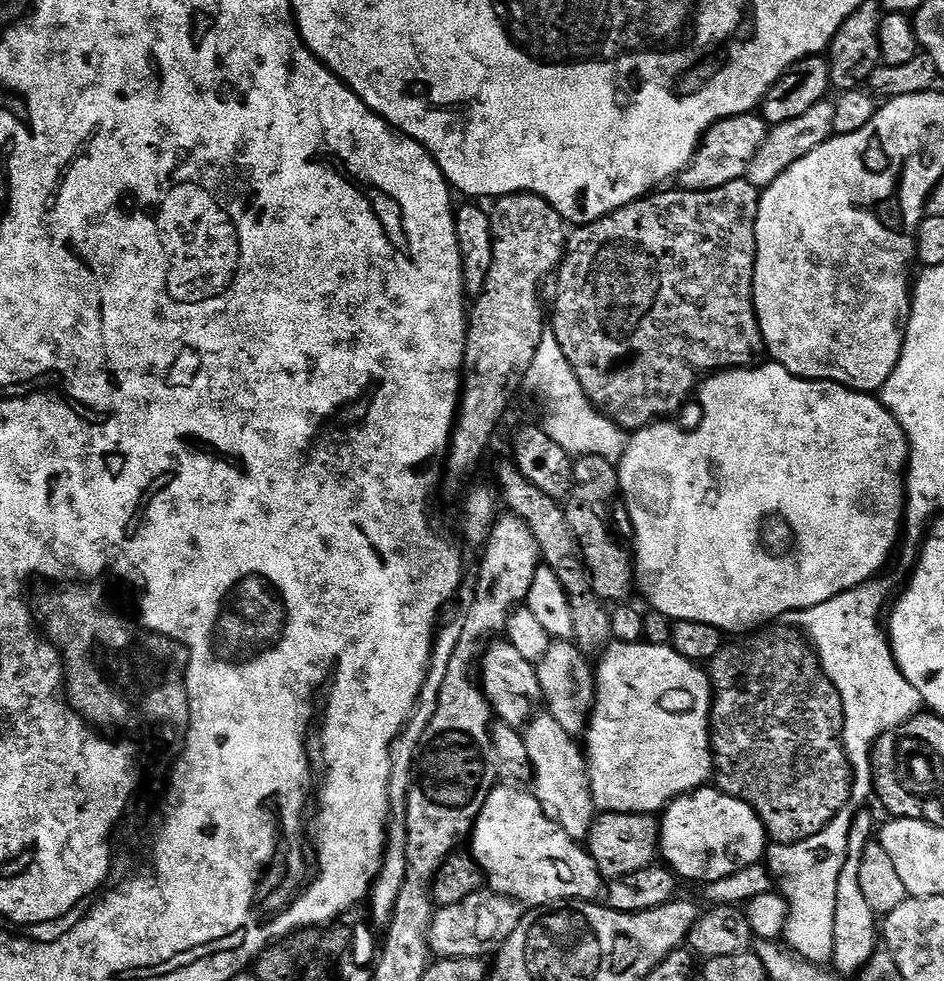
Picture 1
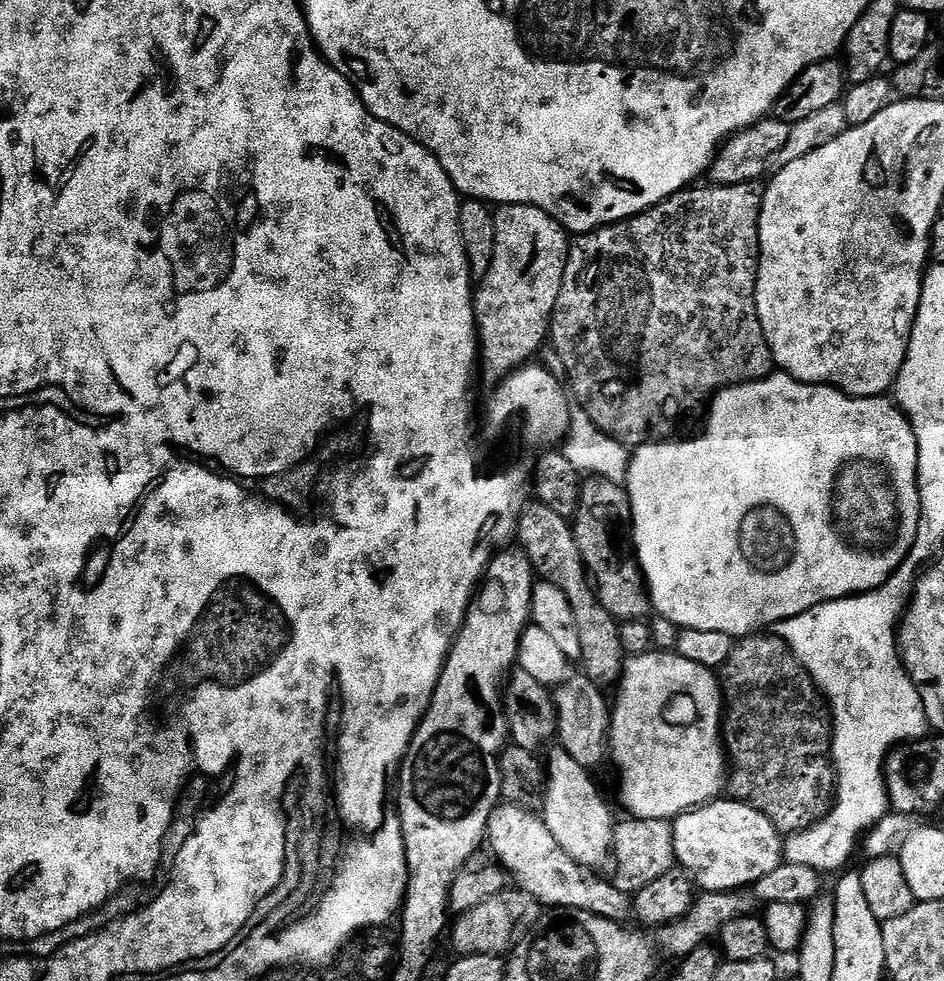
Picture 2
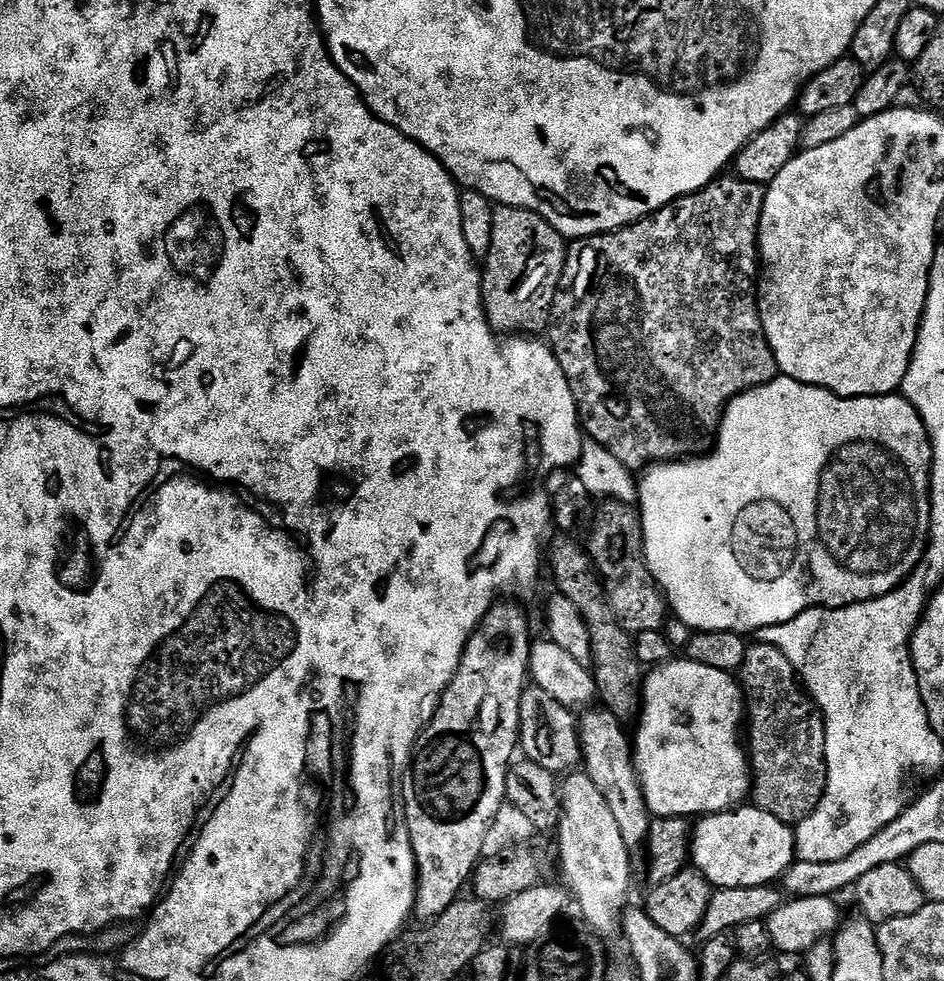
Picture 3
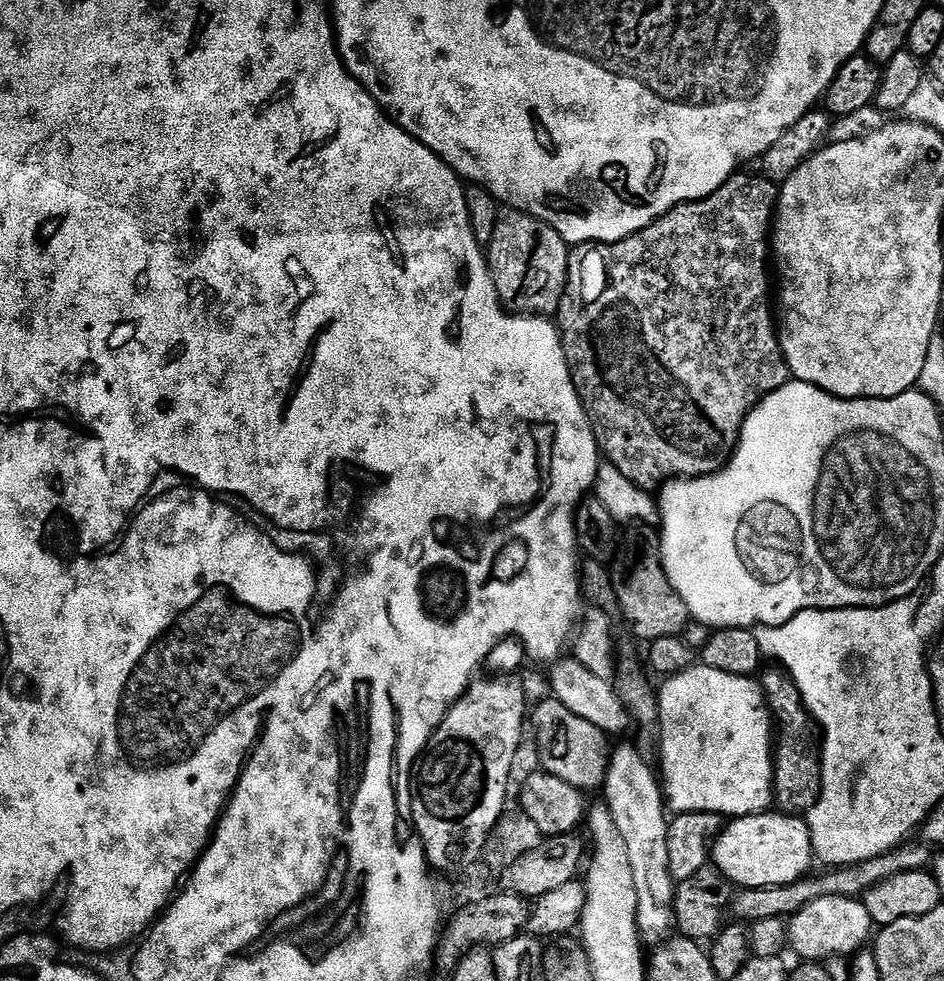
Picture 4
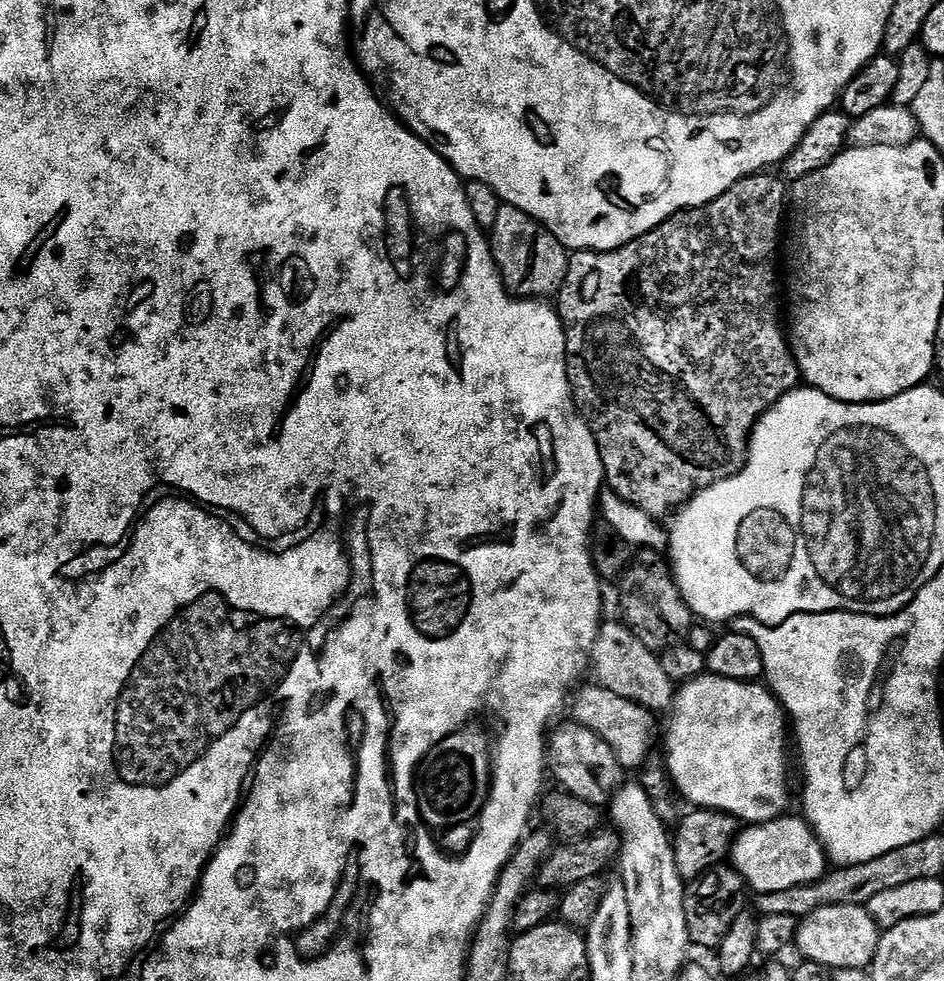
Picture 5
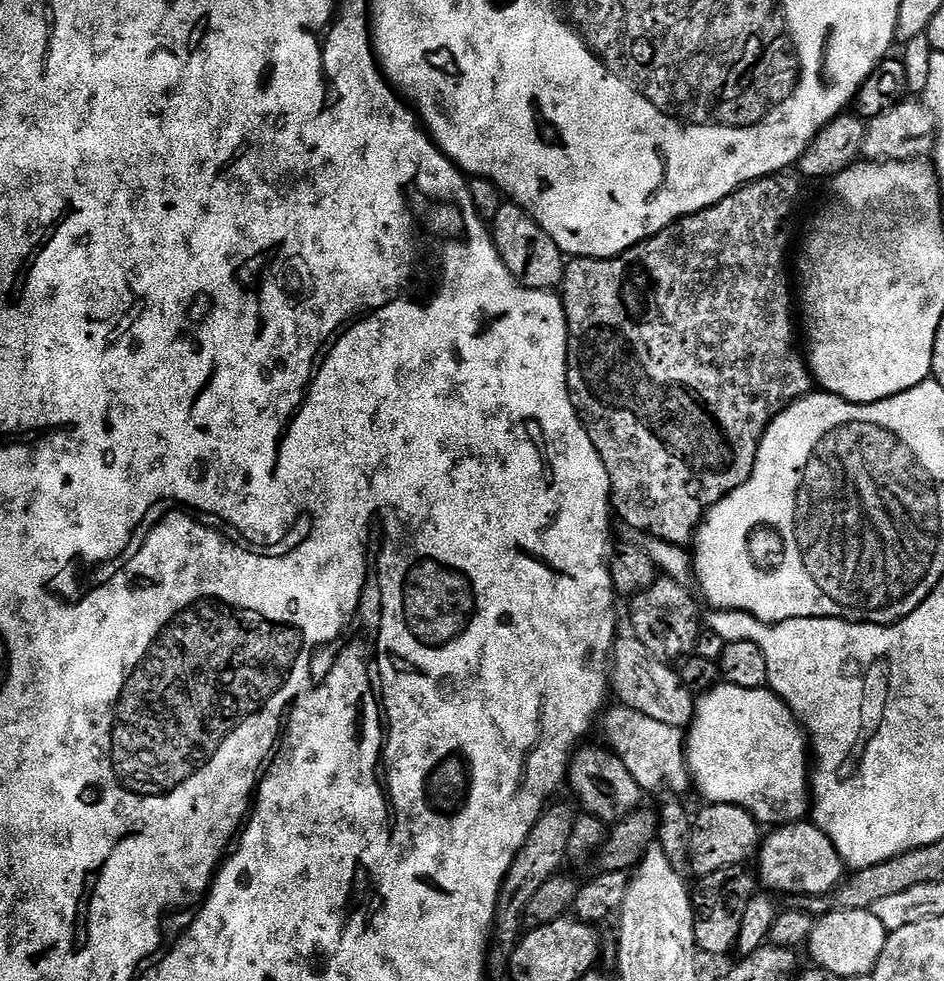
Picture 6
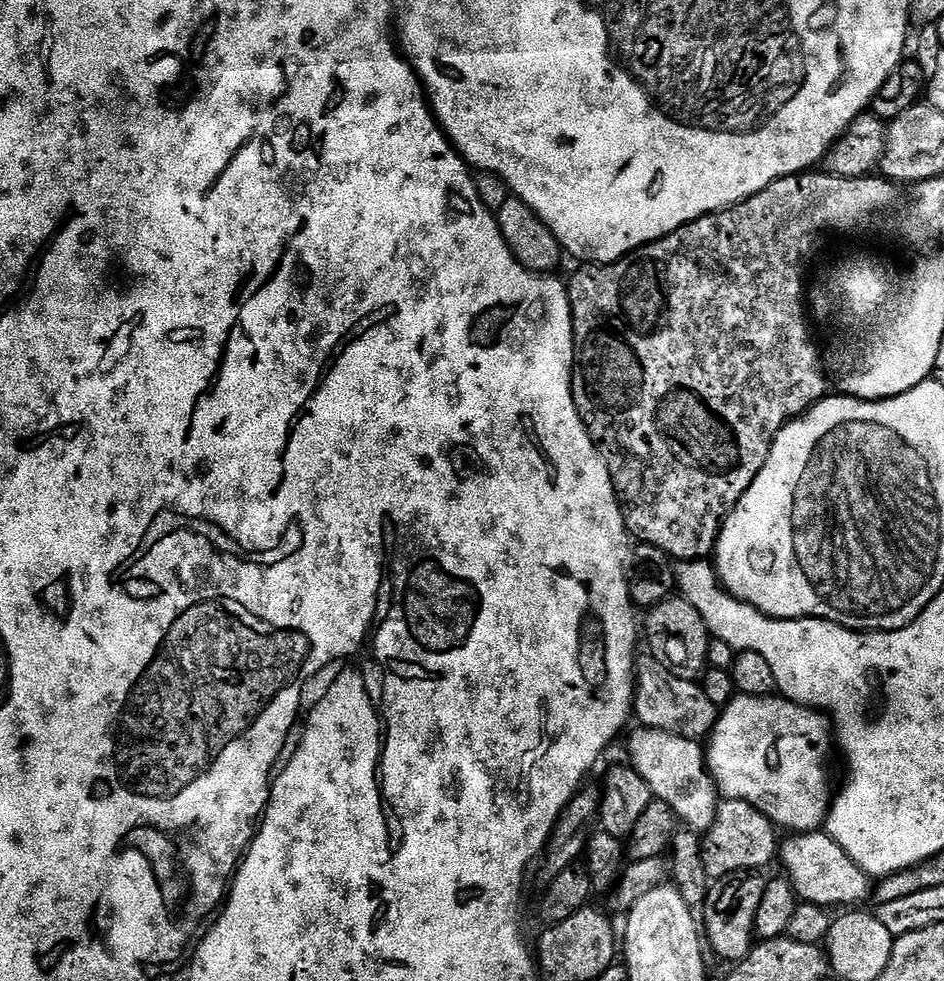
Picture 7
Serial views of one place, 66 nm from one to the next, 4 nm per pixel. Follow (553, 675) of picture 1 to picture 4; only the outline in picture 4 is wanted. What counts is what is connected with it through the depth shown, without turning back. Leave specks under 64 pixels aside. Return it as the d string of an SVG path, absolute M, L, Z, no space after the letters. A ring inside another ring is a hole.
M633 743L622 744L611 751L602 795L606 800L604 806L622 837L627 862L633 875L638 899L636 925L647 943L649 940L652 946L657 945L670 934L668 932L674 926L672 902L676 884L669 874L669 821L664 816L666 804L661 783L653 767L642 762Z

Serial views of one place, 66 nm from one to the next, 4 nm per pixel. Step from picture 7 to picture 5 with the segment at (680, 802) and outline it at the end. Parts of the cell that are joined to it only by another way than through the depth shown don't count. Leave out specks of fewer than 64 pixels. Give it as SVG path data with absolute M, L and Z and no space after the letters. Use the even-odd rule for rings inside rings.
M599 686L584 688L580 692L580 705L576 708L575 723L581 724L583 728L589 728L620 760L625 770L640 768L648 760L652 752L652 739L656 736L657 717L642 705L633 700L622 698L610 690Z

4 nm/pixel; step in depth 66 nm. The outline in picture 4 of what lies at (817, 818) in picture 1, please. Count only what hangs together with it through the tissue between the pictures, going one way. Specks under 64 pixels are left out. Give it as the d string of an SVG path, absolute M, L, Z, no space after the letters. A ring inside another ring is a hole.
M775 670L776 672L765 671L764 684L762 683L762 691L764 699L768 701L769 709L774 717L775 723L778 725L778 735L774 740L774 771L772 774L772 782L774 785L774 804L779 811L785 814L804 814L808 809L816 804L820 799L820 748L818 747L818 728L808 709L801 702L798 690L794 686L792 679L788 677L788 673L783 670Z

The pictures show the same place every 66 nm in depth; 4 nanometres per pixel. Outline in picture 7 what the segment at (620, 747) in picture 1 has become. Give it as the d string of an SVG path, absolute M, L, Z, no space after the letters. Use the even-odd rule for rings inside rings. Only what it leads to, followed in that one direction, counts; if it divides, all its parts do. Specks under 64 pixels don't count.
M779 694L771 696L741 696L733 695L727 704L723 705L722 711L717 715L716 722L712 726L712 731L706 740L706 761L708 763L708 773L712 776L712 781L716 783L719 795L730 800L741 800L750 806L754 806L766 818L770 818L772 823L779 829L789 828L787 831L792 834L802 832L814 832L825 827L828 819L828 810L832 807L834 799L834 787L828 781L828 747L831 749L834 744L834 729L827 716L823 712L817 712L811 708L803 708L793 700L785 700Z

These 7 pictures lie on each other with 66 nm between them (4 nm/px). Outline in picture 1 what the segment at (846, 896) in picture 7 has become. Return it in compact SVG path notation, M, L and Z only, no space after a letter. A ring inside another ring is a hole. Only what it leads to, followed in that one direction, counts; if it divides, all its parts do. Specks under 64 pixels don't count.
M705 786L679 796L663 809L658 823L658 852L662 860L664 856L663 863L681 881L697 880L700 886L730 878L740 870L761 863L770 847L768 832L752 807L715 786Z

